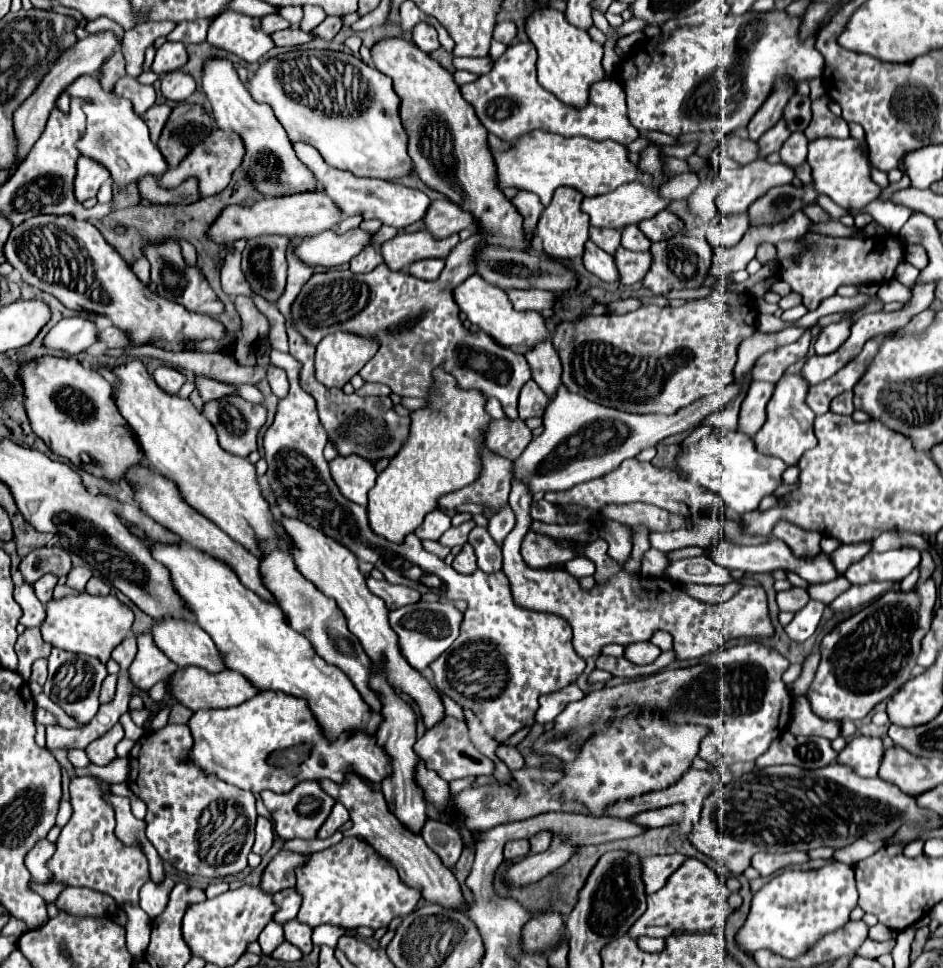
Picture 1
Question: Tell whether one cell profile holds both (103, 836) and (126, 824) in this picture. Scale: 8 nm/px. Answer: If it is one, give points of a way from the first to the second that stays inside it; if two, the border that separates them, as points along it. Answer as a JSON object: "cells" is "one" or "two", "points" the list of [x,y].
{"cells":"two","points":[[110,802],[113,804],[116,815],[114,832],[117,839],[122,841],[124,846],[136,847],[138,850]]}

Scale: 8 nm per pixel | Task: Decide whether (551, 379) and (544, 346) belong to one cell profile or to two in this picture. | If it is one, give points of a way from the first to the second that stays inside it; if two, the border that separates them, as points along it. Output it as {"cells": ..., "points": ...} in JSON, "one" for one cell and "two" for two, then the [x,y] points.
{"cells":"one","points":[[545,363]]}

